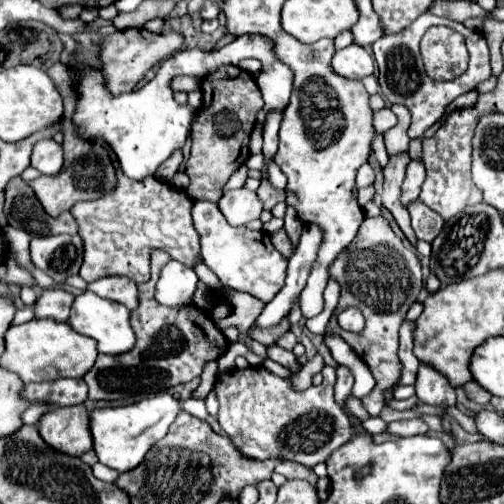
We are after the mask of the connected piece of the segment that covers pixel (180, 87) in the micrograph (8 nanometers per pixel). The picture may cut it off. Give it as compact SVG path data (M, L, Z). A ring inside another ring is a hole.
M176 77L172 79L174 91L200 91L200 81L194 77Z

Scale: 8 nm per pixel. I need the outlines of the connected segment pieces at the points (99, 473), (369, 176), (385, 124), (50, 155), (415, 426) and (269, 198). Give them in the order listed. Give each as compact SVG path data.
M100 461L94 463L92 469L94 469L94 475L96 475L98 479L102 479L102 481L110 481L110 483L112 483L112 481L118 477L118 471L114 471L114 469L110 469L110 467L104 467Z
M364 163L356 175L356 187L360 189L360 187L368 187L372 183L374 183L374 169L368 163Z
M382 109L382 111L374 113L374 127L376 127L378 133L388 131L388 129L394 127L396 123L398 123L398 119L396 119L396 115L394 115L390 109Z
M40 139L34 145L32 167L36 167L42 175L56 175L62 169L62 145L54 139Z
M410 419L410 421L394 421L388 425L386 433L396 437L412 437L418 433L428 433L428 425L422 419Z
M264 179L262 183L260 183L260 187L258 187L258 197L262 199L262 203L264 203L264 209L272 209L276 203L280 203L280 201L284 201L286 199L286 193L284 191L278 191L278 189L274 189L272 185L270 185L270 181L268 179Z

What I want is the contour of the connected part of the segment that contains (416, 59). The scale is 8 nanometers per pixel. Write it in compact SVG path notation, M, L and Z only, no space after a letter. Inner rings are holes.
M422 13L410 27L406 27L404 31L396 33L396 35L386 35L382 39L378 39L374 43L374 57L378 61L378 67L380 67L380 87L382 87L382 93L388 97L390 103L404 103L410 113L412 113L412 123L408 127L408 137L410 139L416 139L420 137L430 125L434 125L448 103L452 103L458 95L466 93L466 91L472 91L476 89L482 81L486 81L492 71L490 71L490 51L488 51L488 45L482 37L482 33L476 33L476 31L470 31L466 29L462 23L450 20L442 19L442 17L436 17L432 13ZM432 25L445 25L459 33L462 33L466 37L466 45L468 45L468 51L470 51L470 65L468 69L448 81L448 83L438 83L438 81L432 81L426 71L424 71L424 65L422 65L422 57L420 57L420 51L418 51L418 43L422 39L422 35L426 33L428 27Z

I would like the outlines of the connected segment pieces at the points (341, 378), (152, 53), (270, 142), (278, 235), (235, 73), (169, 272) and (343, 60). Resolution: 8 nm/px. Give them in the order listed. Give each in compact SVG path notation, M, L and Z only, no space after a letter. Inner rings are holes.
M344 365L336 367L336 375L338 375L338 381L336 381L336 387L334 387L334 395L336 395L336 401L344 407L344 399L352 395L354 377L349 368Z
M126 29L126 31L118 31L114 35L110 35L108 39L104 39L100 43L100 51L98 51L98 59L102 61L102 73L106 79L106 87L112 95L120 95L120 93L128 93L132 91L138 81L146 75L148 69L152 69L156 63L172 57L180 45L182 45L182 35L172 31L168 35L160 35L160 33L150 33L146 29Z
M270 111L268 119L264 123L264 159L266 163L276 155L278 147L278 127L282 121L282 111Z
M280 229L280 231L276 231L274 235L270 235L270 239L272 239L272 245L286 257L286 259L290 259L292 257L292 251L296 249L292 243L290 243L290 239L288 239L288 235L286 235L286 231L284 229Z
M232 65L206 75L202 81L202 93L204 103L192 127L192 153L186 161L186 175L190 177L186 195L194 201L218 203L230 175L250 157L248 139L264 101L254 75Z
M176 260L168 261L156 283L156 301L168 307L196 305L194 301L188 301L188 295L192 295L196 283L198 283L198 276L192 268Z
M354 43L346 49L336 51L336 55L332 59L332 67L342 77L364 79L374 73L374 59L360 45Z

